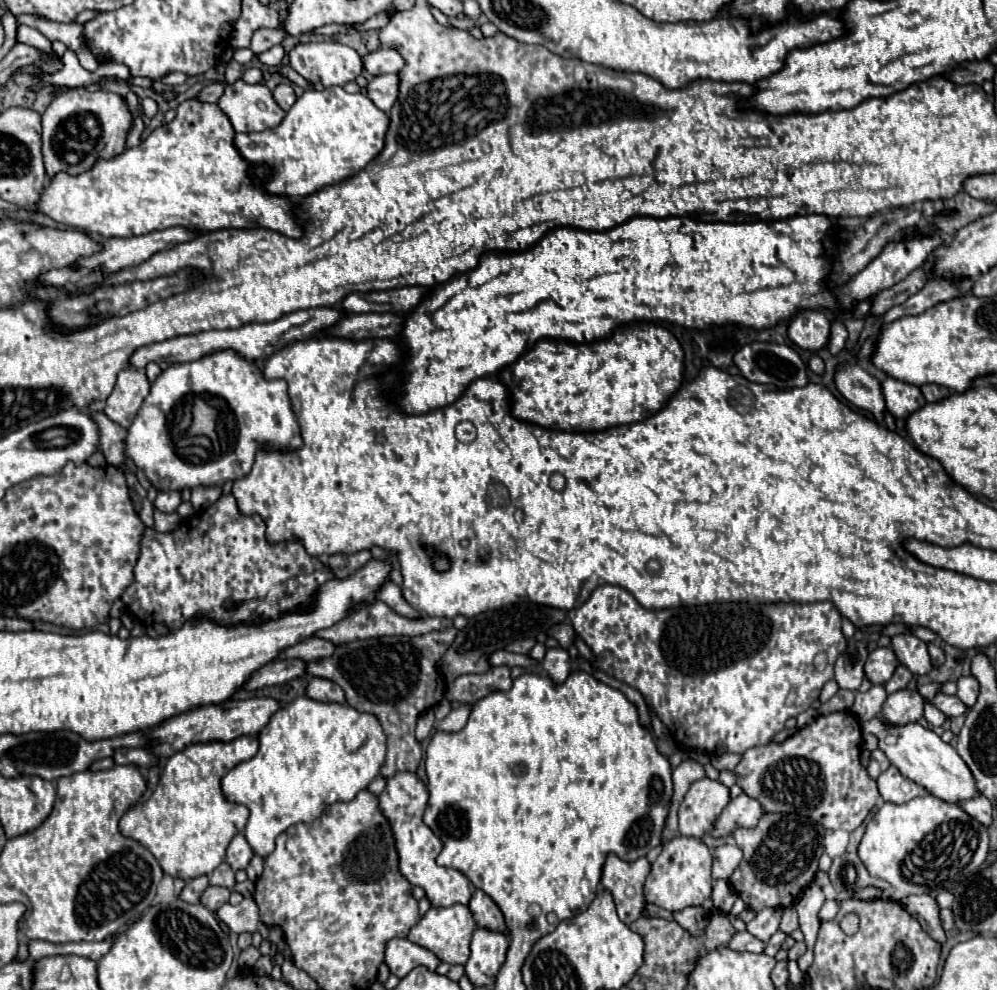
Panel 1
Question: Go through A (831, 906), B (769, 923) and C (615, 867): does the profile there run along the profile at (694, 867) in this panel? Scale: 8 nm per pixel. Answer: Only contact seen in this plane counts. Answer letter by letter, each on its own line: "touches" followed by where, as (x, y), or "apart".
A: apart
B: apart
C: touches (645, 880)

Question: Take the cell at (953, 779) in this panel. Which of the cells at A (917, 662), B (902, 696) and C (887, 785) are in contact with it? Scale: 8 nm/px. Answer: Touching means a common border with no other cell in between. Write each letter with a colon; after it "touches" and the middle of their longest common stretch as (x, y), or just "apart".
A: apart
B: touches (895, 726)
C: touches (909, 778)

